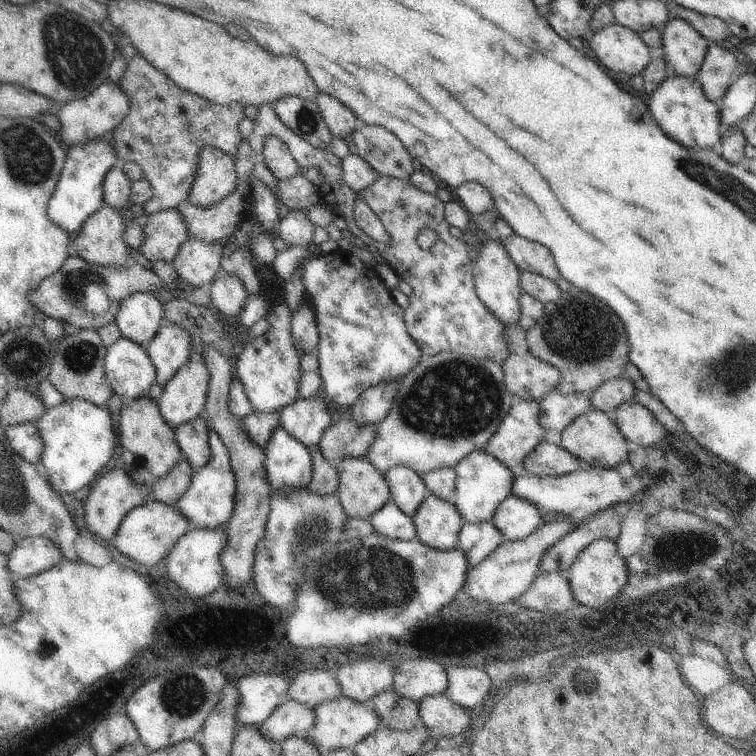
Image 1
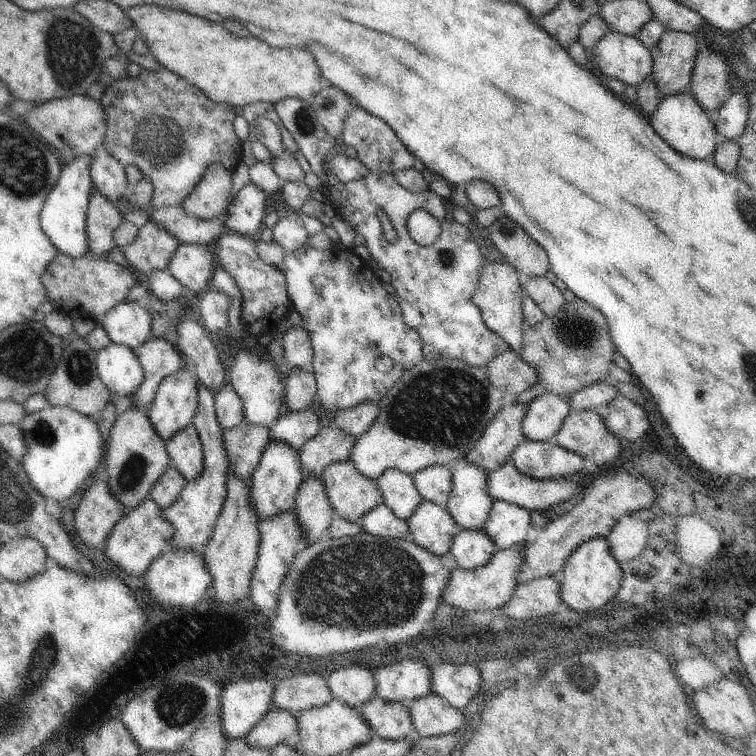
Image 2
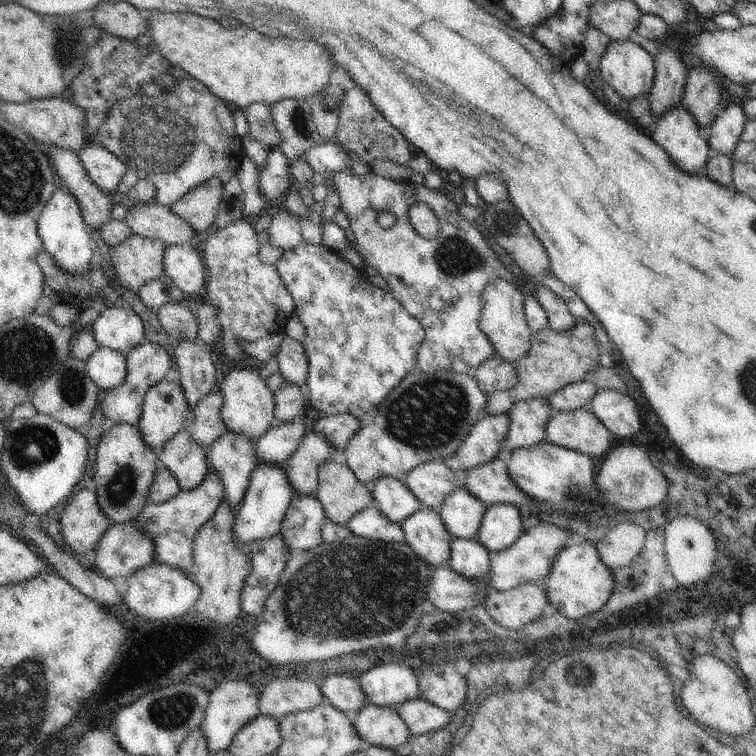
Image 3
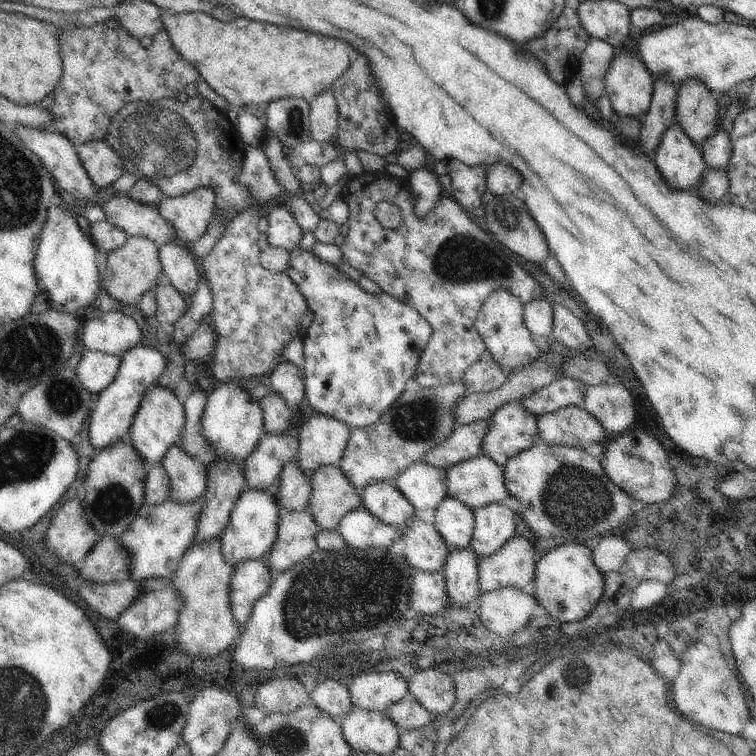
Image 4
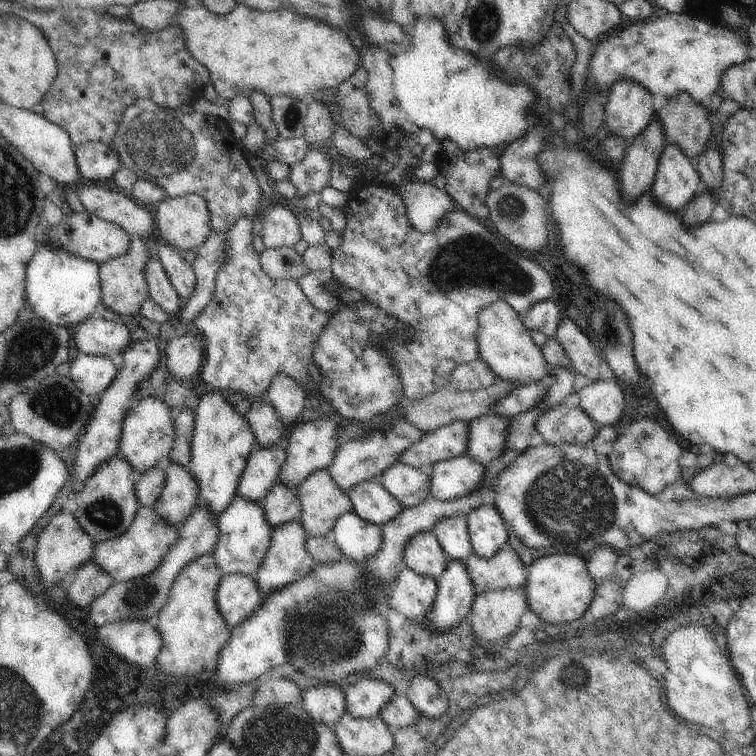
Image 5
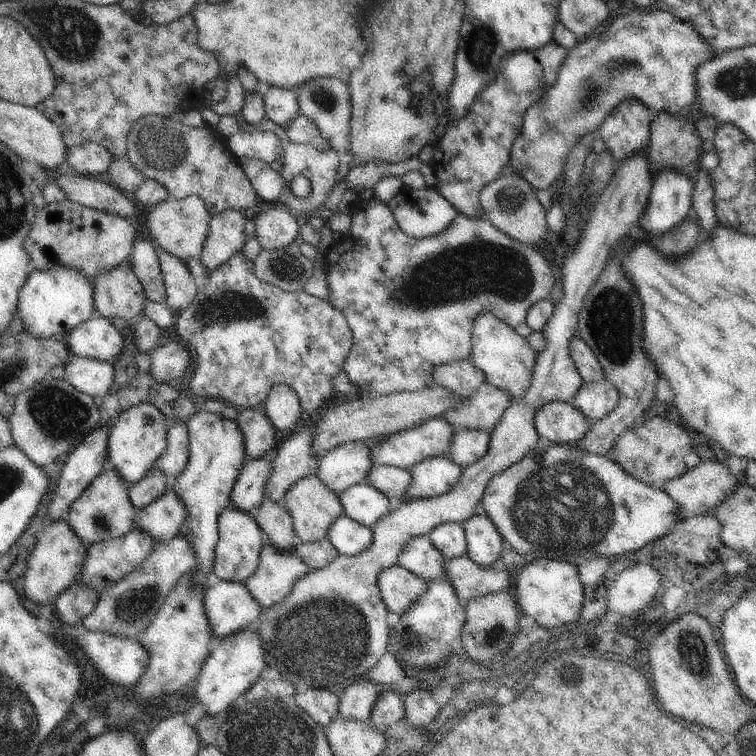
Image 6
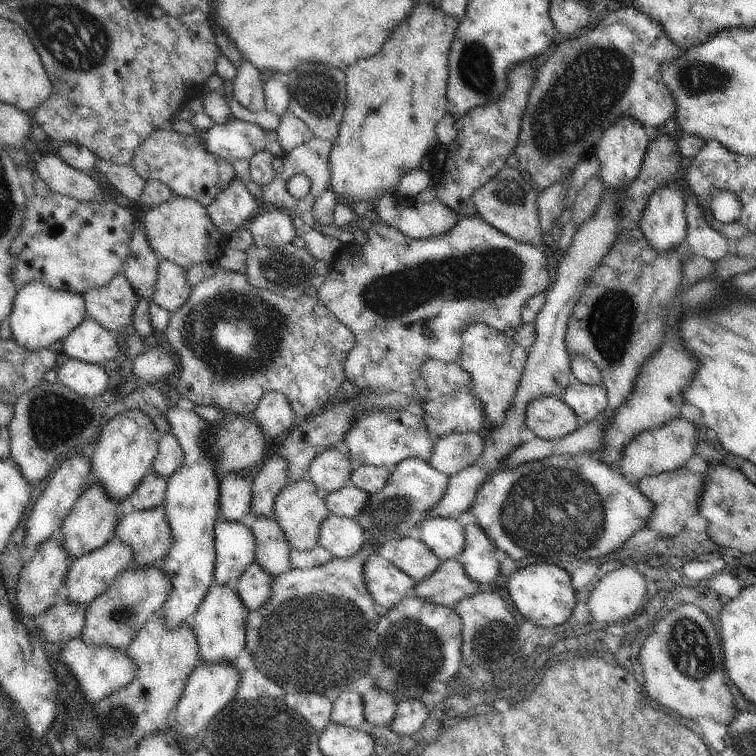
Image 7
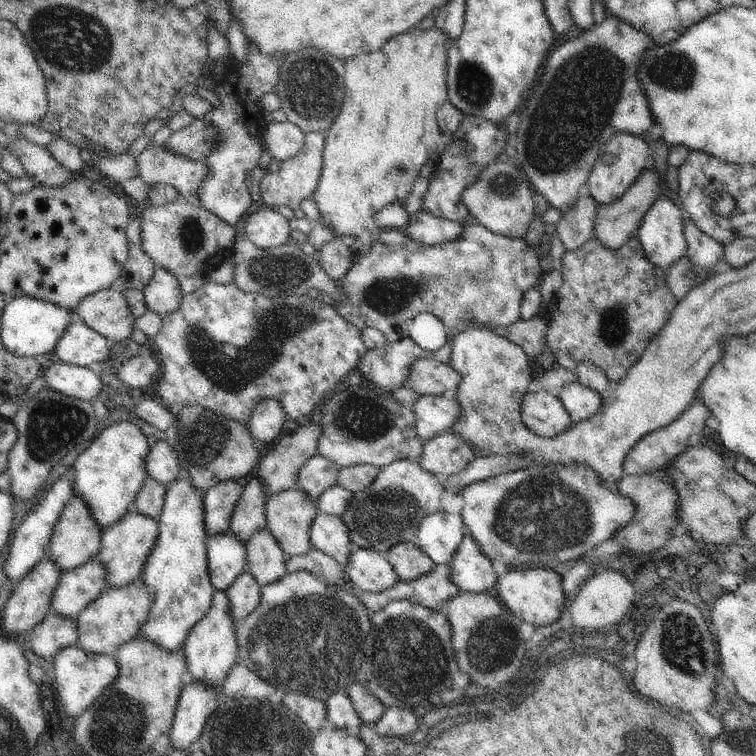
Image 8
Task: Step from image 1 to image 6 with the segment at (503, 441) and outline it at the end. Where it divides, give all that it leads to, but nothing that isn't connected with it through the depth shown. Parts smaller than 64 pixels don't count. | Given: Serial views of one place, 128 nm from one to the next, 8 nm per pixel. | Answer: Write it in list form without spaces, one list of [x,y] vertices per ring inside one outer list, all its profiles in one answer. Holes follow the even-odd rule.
[[[445,419],[426,420],[420,426],[414,426],[410,430],[404,430],[400,434],[388,436],[388,438],[376,439],[372,441],[373,447],[370,450],[370,458],[372,458],[372,465],[392,465],[403,469],[412,468],[416,464],[420,464],[422,460],[429,458],[447,457],[452,438],[454,438],[455,431],[452,426],[448,424]]]

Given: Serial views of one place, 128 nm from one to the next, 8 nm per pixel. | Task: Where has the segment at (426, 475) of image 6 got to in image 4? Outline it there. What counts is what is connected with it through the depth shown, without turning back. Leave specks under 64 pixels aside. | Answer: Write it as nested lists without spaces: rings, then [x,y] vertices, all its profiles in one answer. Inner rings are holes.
[[[484,455],[460,462],[446,471],[447,496],[462,500],[472,509],[500,502],[510,496],[503,470]]]

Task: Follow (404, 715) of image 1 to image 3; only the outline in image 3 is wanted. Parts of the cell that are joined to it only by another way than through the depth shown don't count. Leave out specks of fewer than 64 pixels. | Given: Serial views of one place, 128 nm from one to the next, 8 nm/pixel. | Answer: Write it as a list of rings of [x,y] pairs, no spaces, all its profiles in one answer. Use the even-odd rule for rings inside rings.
[[[366,704],[359,713],[353,715],[352,719],[354,728],[356,728],[358,736],[364,740],[365,746],[386,746],[386,748],[392,748],[392,750],[397,751],[408,740],[410,735],[408,726],[400,718],[397,708]]]

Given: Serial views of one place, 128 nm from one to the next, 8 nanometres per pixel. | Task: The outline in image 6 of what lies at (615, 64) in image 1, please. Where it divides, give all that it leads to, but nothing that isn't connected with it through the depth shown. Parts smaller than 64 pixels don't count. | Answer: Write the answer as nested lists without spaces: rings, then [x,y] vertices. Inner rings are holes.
[[[630,98],[630,100],[622,100],[622,102],[608,114],[599,130],[605,146],[608,146],[608,150],[612,152],[612,158],[614,158],[616,162],[622,162],[622,160],[628,158],[628,156],[634,156],[634,154],[638,154],[638,152],[647,150],[651,140],[651,121],[653,117],[650,108],[648,108],[646,104],[642,104],[640,100],[632,100],[632,98]]]

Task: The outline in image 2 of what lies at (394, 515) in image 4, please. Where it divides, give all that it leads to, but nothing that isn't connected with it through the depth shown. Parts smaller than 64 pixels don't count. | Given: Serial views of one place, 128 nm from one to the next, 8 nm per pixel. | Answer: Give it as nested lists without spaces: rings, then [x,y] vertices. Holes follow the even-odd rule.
[[[388,469],[377,482],[378,490],[382,494],[382,503],[402,520],[407,521],[423,501],[422,494],[410,474]]]

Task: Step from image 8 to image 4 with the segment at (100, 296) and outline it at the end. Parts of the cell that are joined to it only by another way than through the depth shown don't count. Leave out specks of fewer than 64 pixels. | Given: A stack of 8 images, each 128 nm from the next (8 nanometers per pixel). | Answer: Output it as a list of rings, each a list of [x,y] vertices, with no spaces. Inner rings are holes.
[[[129,237],[120,248],[108,254],[106,271],[100,285],[114,300],[134,306],[140,302],[142,294],[156,285],[156,279],[161,272],[163,270],[159,259],[159,246],[146,237]]]

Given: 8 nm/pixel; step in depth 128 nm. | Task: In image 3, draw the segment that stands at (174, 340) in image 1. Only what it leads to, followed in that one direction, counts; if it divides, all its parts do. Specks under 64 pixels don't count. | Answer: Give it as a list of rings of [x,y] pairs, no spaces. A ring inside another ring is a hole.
[[[140,344],[135,346],[126,356],[126,380],[112,390],[102,402],[102,412],[106,416],[108,424],[136,424],[139,423],[146,393],[155,385],[160,383],[164,376],[172,368],[172,358],[164,346],[160,344]]]

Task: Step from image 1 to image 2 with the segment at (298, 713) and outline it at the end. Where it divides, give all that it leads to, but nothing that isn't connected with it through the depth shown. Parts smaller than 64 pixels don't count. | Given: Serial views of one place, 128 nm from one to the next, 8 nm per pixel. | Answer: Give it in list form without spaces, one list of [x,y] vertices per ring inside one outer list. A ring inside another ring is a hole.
[[[273,707],[244,737],[250,748],[273,750],[278,745],[294,740],[298,732],[299,716],[289,710]]]

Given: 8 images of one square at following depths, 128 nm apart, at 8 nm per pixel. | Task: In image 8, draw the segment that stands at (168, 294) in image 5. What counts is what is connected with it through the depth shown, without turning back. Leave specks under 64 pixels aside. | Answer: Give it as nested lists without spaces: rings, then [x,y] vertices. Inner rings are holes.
[[[130,219],[130,226],[126,231],[128,238],[128,258],[122,267],[120,276],[113,282],[118,290],[143,291],[154,272],[156,262],[142,250],[142,230],[140,220]]]

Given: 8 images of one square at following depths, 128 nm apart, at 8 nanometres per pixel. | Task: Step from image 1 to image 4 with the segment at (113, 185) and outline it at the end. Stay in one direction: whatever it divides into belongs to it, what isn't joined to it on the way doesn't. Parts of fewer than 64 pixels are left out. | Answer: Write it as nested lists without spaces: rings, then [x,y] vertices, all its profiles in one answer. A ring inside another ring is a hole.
[[[92,141],[76,148],[78,156],[98,188],[108,188],[125,173],[122,159],[106,141]]]

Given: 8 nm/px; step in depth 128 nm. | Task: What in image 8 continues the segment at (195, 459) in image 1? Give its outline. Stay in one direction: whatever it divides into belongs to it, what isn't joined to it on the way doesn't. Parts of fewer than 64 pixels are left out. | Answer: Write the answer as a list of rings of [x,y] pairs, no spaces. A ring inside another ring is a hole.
[[[138,511],[126,512],[114,526],[103,531],[100,550],[96,557],[106,566],[108,587],[116,586],[118,588],[118,586],[124,586],[124,584],[140,578],[144,564],[158,538],[158,521],[156,518],[144,516]]]

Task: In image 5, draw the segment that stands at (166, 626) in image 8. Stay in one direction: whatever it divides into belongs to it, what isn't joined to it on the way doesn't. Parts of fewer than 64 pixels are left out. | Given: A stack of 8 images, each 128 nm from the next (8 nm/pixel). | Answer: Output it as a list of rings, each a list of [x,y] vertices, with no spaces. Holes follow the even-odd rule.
[[[214,390],[204,395],[195,410],[195,427],[191,444],[191,459],[187,470],[198,482],[197,506],[208,506],[212,516],[228,508],[236,495],[237,486],[256,443],[256,436],[244,415],[226,400],[222,392]]]

